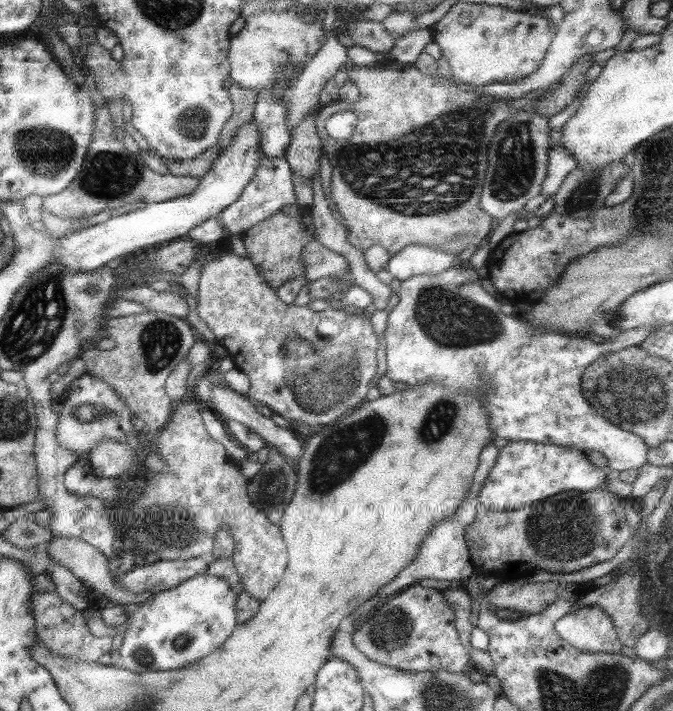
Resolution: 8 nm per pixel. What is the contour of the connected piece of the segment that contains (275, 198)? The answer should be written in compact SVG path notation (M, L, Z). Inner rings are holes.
M261 156L259 165L253 174L253 177L247 181L245 188L239 193L239 197L218 214L218 220L227 237L242 234L243 230L246 231L270 214L281 210L285 204L297 205L291 182L291 167L284 157L267 158Z

